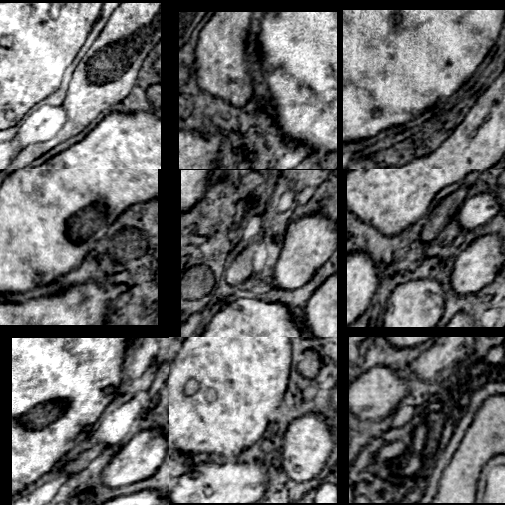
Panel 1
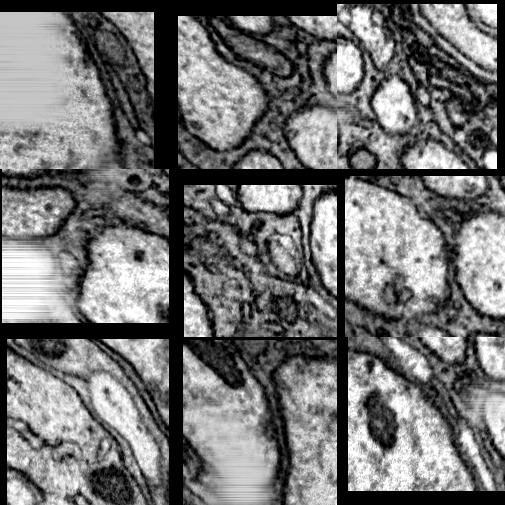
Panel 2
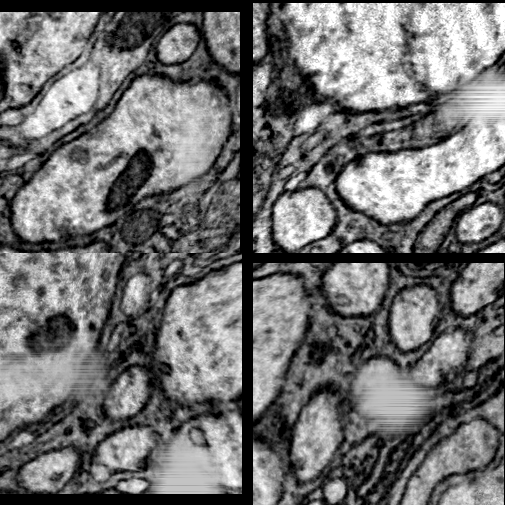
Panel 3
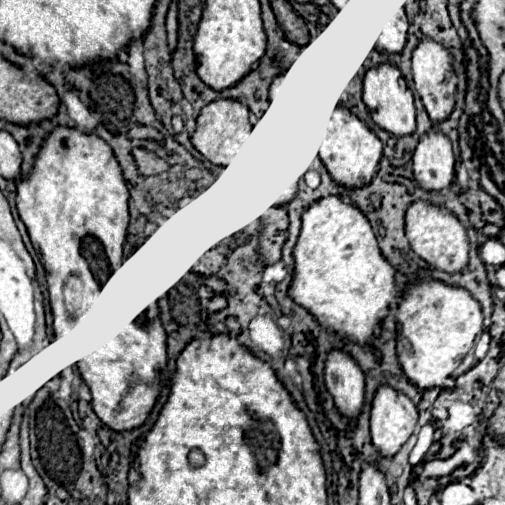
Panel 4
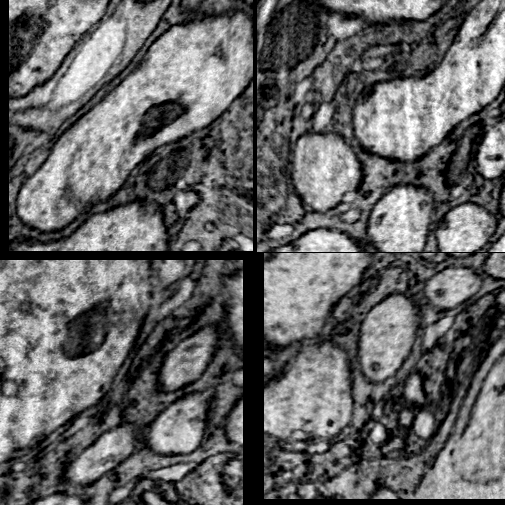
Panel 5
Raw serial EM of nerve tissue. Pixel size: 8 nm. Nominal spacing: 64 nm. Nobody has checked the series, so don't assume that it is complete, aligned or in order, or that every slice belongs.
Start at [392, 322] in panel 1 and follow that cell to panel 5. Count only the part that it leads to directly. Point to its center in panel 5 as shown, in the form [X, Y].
[467, 227]

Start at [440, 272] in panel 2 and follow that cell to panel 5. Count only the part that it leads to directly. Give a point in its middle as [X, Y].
[291, 296]

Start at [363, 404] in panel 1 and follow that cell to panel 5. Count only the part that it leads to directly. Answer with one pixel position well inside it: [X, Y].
[457, 283]

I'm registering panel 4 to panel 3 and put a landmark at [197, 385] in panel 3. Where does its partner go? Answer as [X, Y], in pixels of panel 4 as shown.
[374, 320]

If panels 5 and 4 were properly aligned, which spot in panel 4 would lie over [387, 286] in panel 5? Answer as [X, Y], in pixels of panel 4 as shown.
[394, 203]

